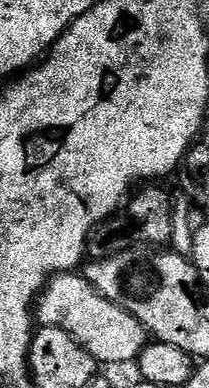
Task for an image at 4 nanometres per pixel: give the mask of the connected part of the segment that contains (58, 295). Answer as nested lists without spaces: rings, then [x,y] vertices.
[[[81,273],[52,276],[46,282],[45,289],[35,304],[35,319],[42,327],[58,327],[63,329],[63,333],[75,337],[75,341],[79,341],[79,345],[83,345],[83,349],[87,349],[87,353],[91,353],[91,357],[95,357],[98,364],[101,365],[105,365],[105,363],[132,364],[140,357],[146,343],[151,339],[145,326],[134,315],[127,313],[127,309],[115,305],[115,301],[103,297],[103,293],[96,291],[91,285],[91,281]]]

